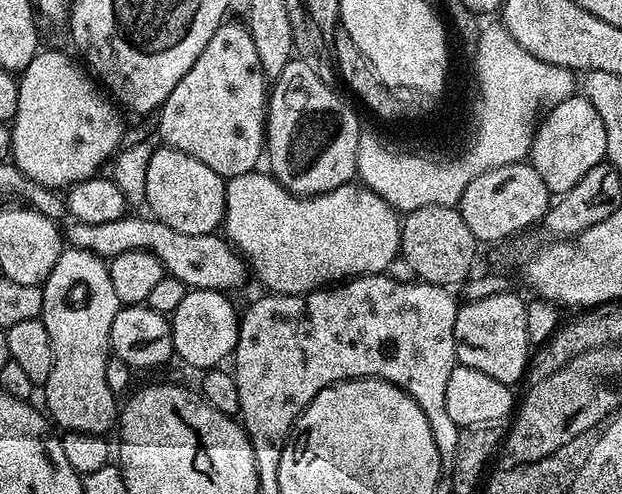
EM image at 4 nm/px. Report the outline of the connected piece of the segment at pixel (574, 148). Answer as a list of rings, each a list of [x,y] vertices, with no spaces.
[[[585,96],[562,100],[551,107],[543,118],[532,136],[530,164],[536,169],[538,176],[542,176],[542,184],[546,184],[548,191],[559,196],[570,192],[570,188],[574,188],[574,184],[578,184],[578,180],[582,180],[582,176],[590,172],[590,168],[605,161],[606,128],[603,127],[602,118],[594,104]]]

